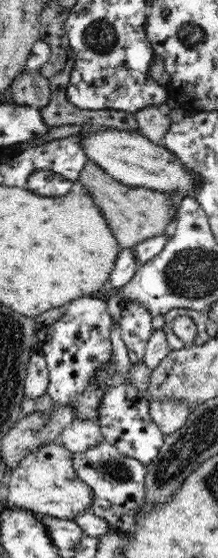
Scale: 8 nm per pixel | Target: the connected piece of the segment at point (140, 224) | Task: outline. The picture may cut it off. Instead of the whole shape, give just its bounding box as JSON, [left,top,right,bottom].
[80,160,177,248]

